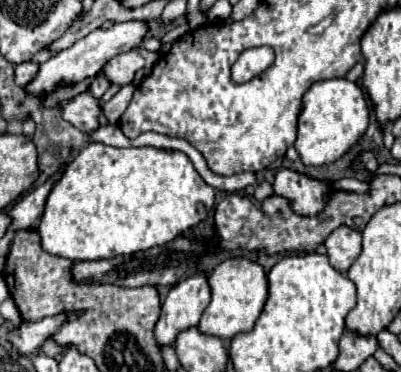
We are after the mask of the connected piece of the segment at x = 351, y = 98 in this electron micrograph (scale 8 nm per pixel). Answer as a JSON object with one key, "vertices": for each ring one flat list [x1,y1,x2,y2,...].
{"vertices":[[332,78,314,82,304,94,304,106,298,118,296,152,304,164,322,166,340,160,366,132,370,122,364,92,346,78]]}

